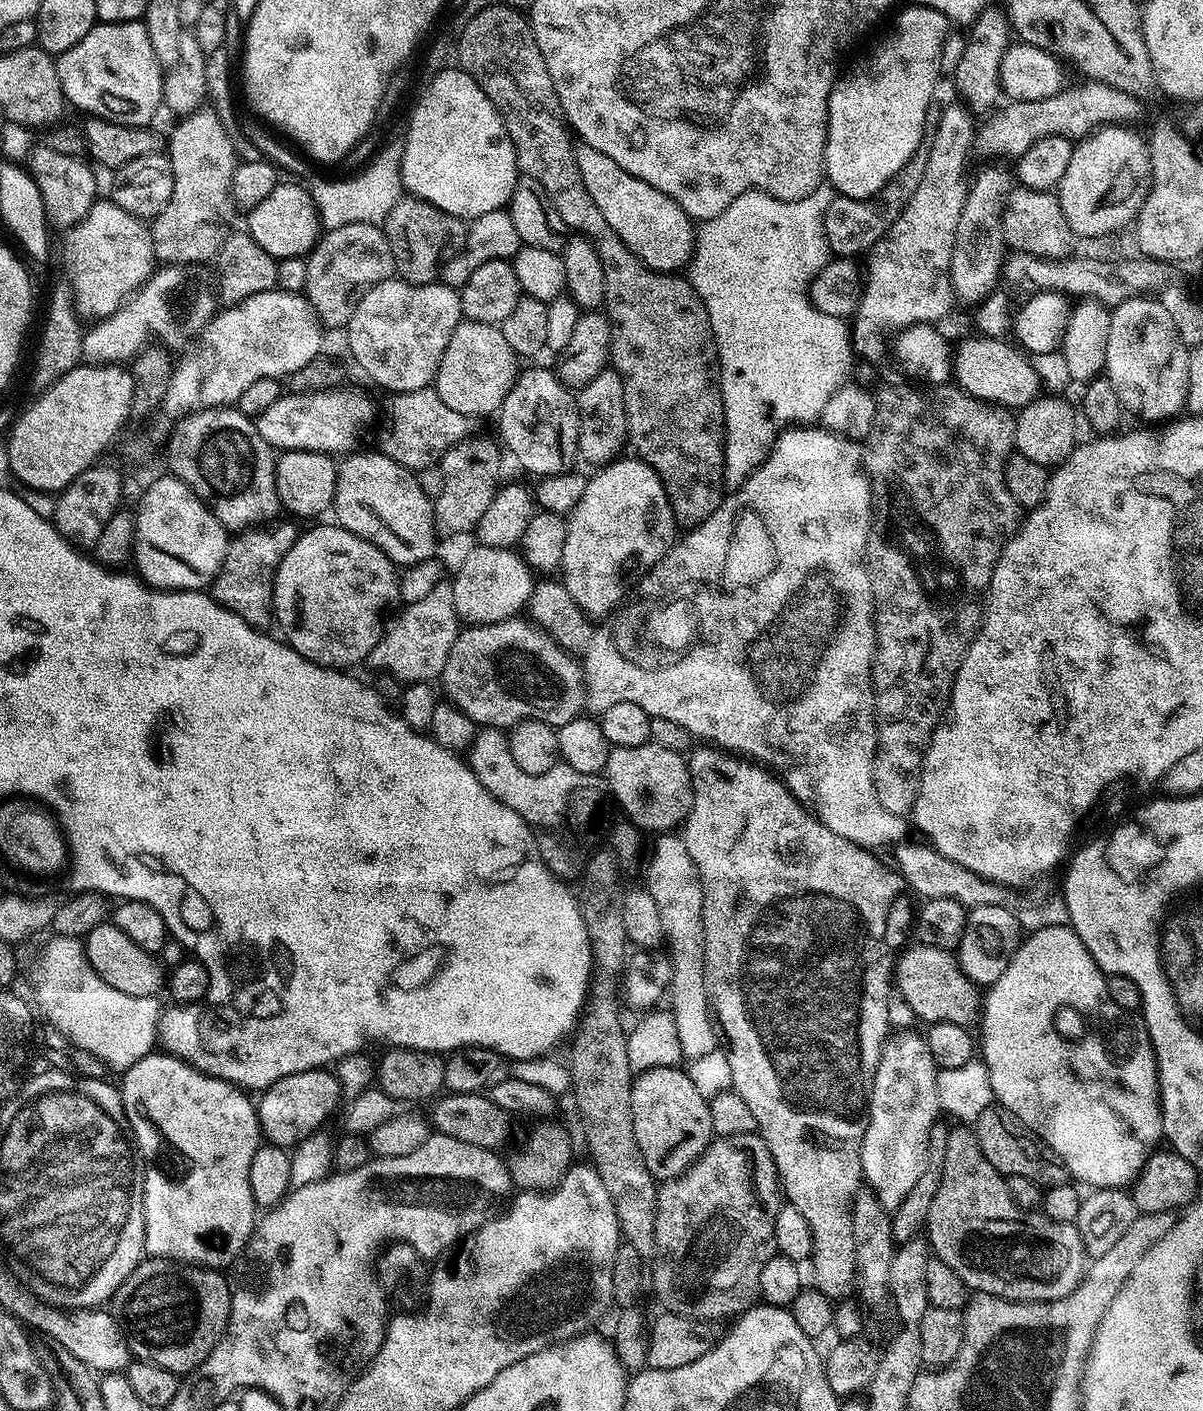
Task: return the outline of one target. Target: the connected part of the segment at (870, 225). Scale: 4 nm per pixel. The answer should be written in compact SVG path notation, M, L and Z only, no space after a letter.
M922 146L894 174L894 178L885 186L877 196L871 196L868 200L855 200L849 196L839 194L833 195L830 206L826 206L824 215L824 233L828 243L828 251L836 258L856 258L861 254L867 253L884 237L886 230L902 214L906 202L910 202L910 194L918 190L918 182L922 182L922 173L926 170L926 158L928 157L927 147Z

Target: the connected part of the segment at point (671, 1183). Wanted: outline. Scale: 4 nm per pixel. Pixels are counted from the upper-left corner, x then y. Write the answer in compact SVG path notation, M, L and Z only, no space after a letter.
M751 1132L738 1133L732 1136L721 1136L713 1139L690 1167L674 1180L665 1180L659 1185L656 1193L656 1217L654 1218L654 1246L656 1252L650 1257L652 1264L652 1288L663 1307L669 1312L677 1312L679 1316L690 1316L693 1320L717 1322L723 1316L735 1318L757 1303L760 1290L760 1271L771 1256L777 1255L774 1238L774 1222L782 1207L782 1185L780 1175L776 1173L776 1163L770 1150L764 1145L759 1135Z

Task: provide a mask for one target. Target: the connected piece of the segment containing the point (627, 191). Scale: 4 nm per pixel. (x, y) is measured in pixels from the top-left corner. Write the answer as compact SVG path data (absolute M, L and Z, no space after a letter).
M583 142L577 143L575 149L578 174L582 174L582 183L586 185L590 198L594 198L598 211L605 216L606 222L610 222L614 234L618 234L618 238L622 238L622 242L626 242L629 250L646 267L653 268L656 272L679 273L692 259L694 243L694 222L684 213L682 206L678 206L678 202L674 202L674 198L662 194L662 190L654 190L654 186L650 186L650 182L642 182L638 178L634 178L634 174L622 170L622 166L618 166L618 162L614 162L614 158L606 158L606 154L602 154L602 150L594 150L594 146Z

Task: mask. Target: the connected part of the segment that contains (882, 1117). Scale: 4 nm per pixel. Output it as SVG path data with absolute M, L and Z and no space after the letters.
M900 1030L884 1041L872 1079L872 1092L868 1095L868 1125L860 1147L863 1179L889 1210L899 1207L918 1178L930 1168L928 1152L934 1135L932 1127L942 1116L938 1088L941 1069L936 1066L927 1039L914 1031Z

